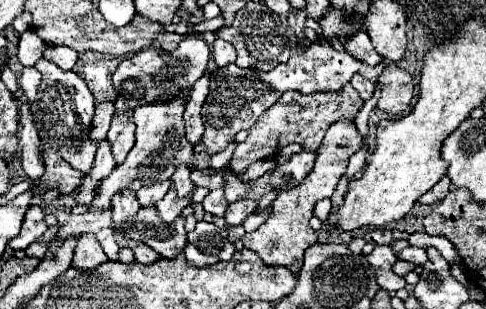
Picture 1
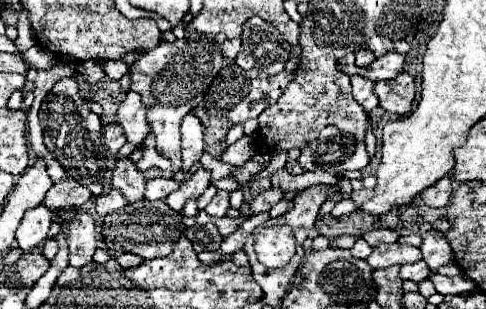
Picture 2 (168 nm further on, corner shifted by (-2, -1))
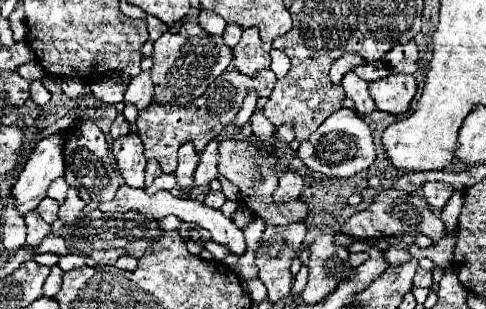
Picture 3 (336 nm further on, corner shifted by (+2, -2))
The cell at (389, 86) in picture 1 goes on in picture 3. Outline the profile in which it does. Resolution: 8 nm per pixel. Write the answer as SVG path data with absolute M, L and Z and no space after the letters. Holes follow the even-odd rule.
M390 75L370 83L370 95L380 111L402 115L410 109L410 103L418 91L414 75Z

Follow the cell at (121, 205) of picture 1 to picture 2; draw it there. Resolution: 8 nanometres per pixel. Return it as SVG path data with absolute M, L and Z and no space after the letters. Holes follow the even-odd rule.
M128 158L120 160L112 174L112 186L122 192L128 204L134 204L144 198L144 172L140 172Z

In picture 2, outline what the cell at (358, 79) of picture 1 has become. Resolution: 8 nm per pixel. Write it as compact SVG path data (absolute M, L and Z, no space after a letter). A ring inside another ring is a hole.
M352 76L352 96L358 104L362 104L366 108L366 112L370 112L372 108L378 106L378 96L374 92L374 82L364 78L364 76Z

